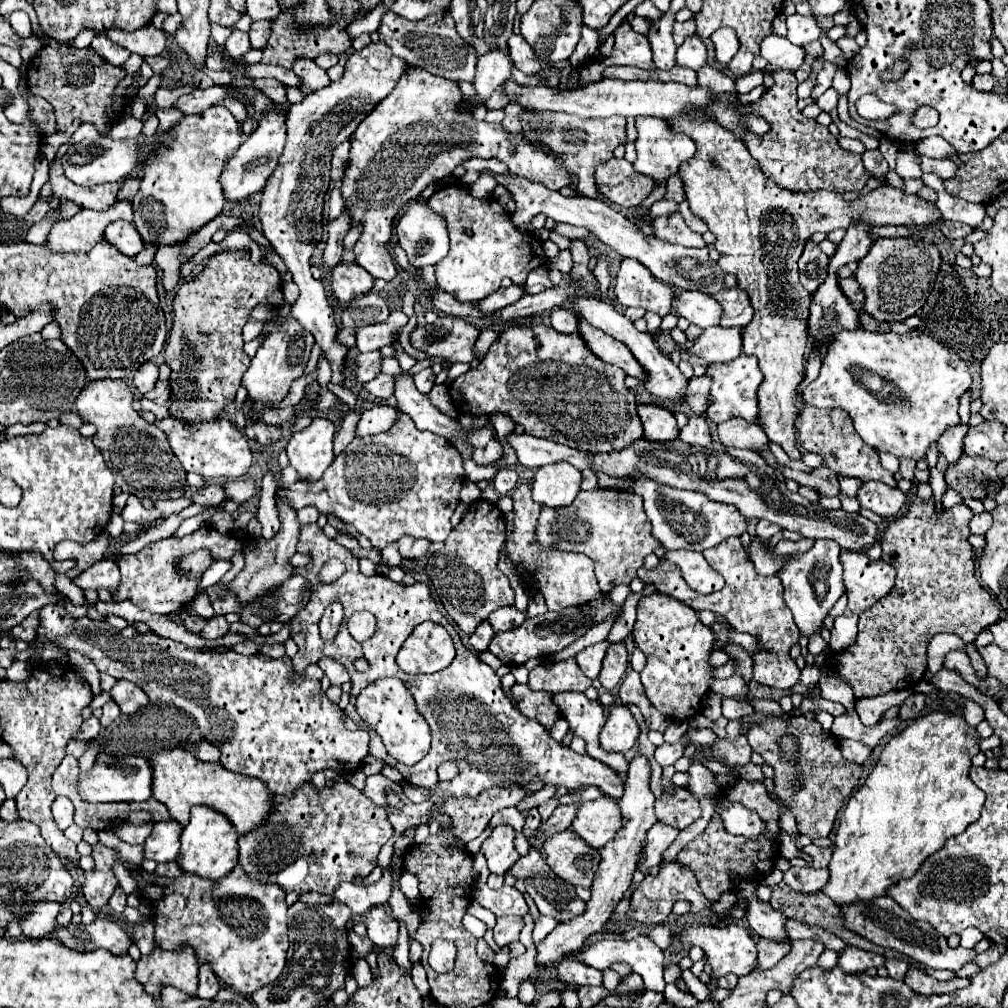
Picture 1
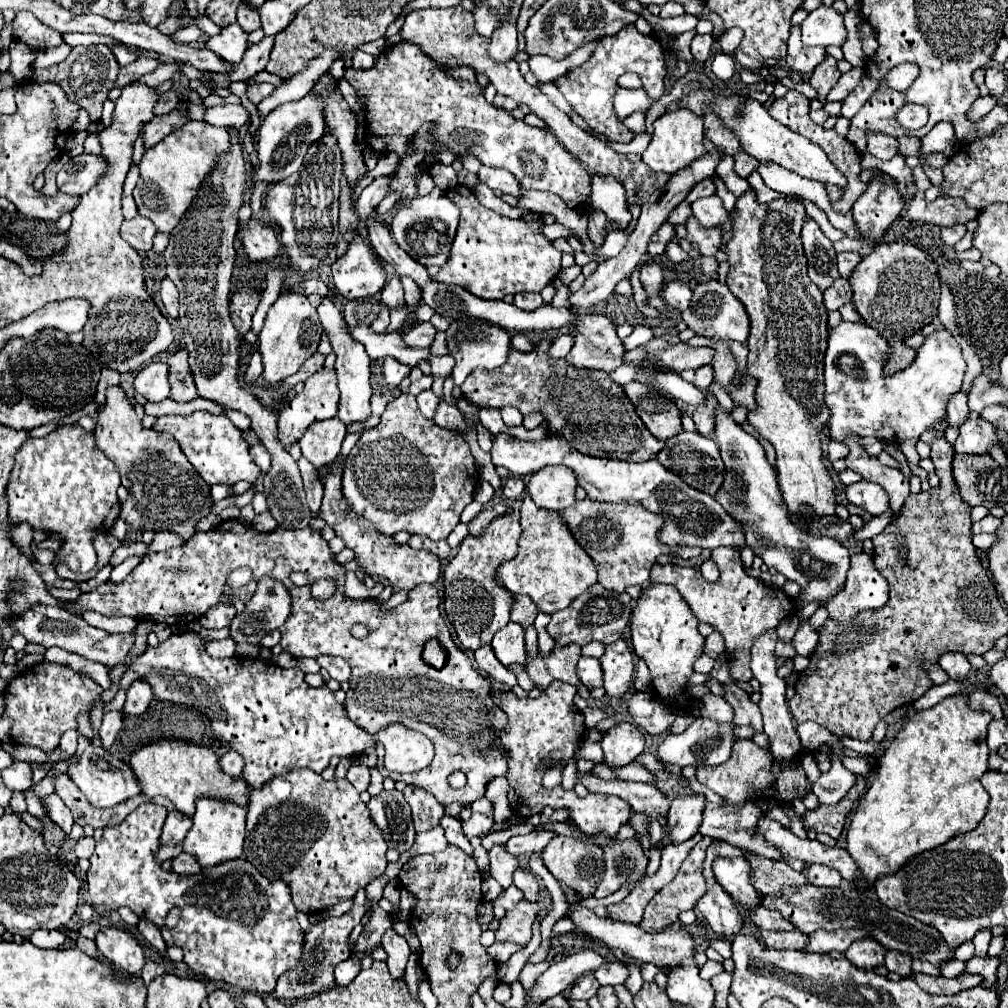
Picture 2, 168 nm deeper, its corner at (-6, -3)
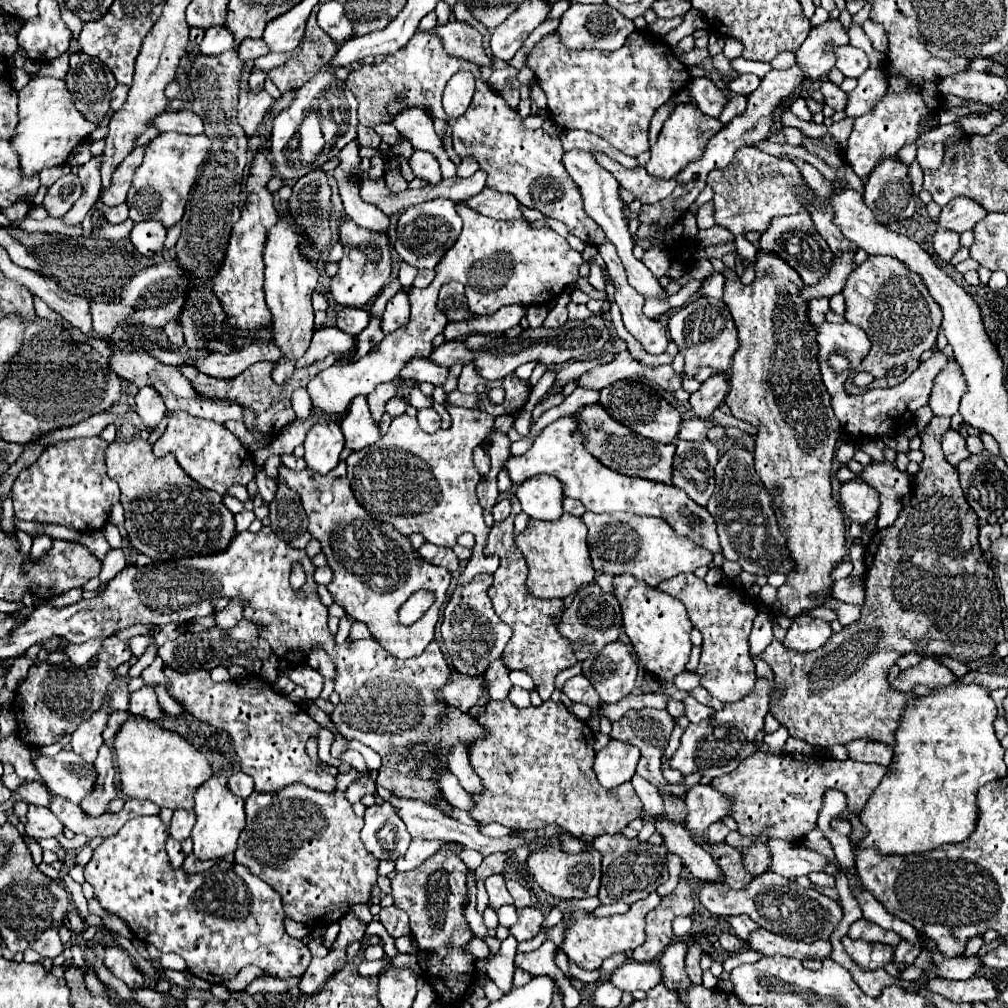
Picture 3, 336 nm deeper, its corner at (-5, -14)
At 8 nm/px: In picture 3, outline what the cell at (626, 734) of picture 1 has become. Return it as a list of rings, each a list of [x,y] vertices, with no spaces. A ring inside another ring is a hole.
[[[612,739],[604,749],[596,753],[594,773],[602,787],[614,789],[620,783],[626,783],[634,777],[638,759],[640,759],[638,747]]]

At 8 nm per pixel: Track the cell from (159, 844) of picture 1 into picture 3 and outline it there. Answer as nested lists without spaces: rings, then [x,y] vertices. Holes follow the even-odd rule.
[[[174,811],[172,815],[172,821],[170,821],[170,837],[176,839],[176,841],[184,841],[190,837],[192,833],[192,827],[196,823],[196,817],[194,817],[194,811]]]

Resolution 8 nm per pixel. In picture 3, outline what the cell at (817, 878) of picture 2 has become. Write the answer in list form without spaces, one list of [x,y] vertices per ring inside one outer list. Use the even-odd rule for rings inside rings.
[[[822,871],[810,873],[808,877],[810,877],[810,881],[812,881],[812,885],[814,885],[816,889],[822,889],[822,887],[834,887],[834,885],[836,885],[834,877],[828,875],[828,873],[822,873]]]

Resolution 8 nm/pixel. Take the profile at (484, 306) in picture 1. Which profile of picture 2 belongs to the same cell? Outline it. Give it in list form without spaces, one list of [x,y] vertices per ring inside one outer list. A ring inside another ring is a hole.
[[[521,292],[519,296],[515,296],[515,306],[523,310],[535,310],[543,306],[543,298],[537,292]]]

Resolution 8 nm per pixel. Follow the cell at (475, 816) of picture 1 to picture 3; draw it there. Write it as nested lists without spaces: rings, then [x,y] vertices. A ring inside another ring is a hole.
[[[436,853],[420,867],[398,873],[392,879],[394,905],[408,913],[412,935],[418,949],[426,955],[426,979],[434,987],[438,999],[448,1007],[464,1001],[468,989],[476,981],[476,957],[464,949],[474,939],[464,917],[466,873],[468,867],[460,857]]]

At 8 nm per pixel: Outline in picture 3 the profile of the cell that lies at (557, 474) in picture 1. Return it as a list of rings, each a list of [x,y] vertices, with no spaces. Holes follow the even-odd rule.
[[[538,475],[534,479],[526,479],[516,491],[518,501],[522,503],[522,511],[532,519],[556,521],[562,517],[562,483],[552,475]]]

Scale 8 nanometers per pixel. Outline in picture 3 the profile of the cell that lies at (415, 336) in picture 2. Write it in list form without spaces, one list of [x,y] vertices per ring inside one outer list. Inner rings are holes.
[[[444,341],[440,347],[434,347],[434,351],[430,353],[430,361],[442,367],[452,367],[456,363],[466,365],[472,361],[472,353],[460,341]]]

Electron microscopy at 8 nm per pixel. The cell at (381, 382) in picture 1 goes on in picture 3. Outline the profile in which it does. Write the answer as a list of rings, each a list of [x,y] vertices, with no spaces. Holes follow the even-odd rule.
[[[458,389],[446,395],[446,403],[448,405],[456,405],[456,407],[476,407],[476,399],[472,399],[472,395],[464,395]]]

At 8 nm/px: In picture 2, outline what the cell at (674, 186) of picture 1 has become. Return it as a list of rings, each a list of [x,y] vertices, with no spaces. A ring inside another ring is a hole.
[[[707,178],[707,180],[699,182],[699,184],[687,194],[687,202],[695,202],[695,200],[705,198],[705,196],[711,196],[711,194],[715,194],[715,182],[713,182],[711,178]]]

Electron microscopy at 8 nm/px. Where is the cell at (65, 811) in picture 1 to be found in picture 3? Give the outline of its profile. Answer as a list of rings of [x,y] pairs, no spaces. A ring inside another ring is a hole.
[[[28,805],[26,835],[42,839],[42,837],[58,837],[62,835],[62,831],[64,831],[62,821],[56,819],[56,815],[48,807]]]

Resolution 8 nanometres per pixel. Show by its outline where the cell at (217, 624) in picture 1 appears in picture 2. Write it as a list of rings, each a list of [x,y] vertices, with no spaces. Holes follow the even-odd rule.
[[[219,602],[217,606],[209,608],[207,614],[201,616],[201,624],[205,628],[225,628],[227,624],[231,624],[231,620],[235,618],[235,614],[237,614],[237,610],[235,610],[233,604]]]

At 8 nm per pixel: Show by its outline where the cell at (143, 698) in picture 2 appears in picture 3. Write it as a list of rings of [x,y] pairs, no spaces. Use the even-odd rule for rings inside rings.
[[[144,685],[142,689],[138,689],[130,695],[128,711],[134,713],[134,715],[142,715],[150,721],[156,721],[156,719],[162,717],[162,709],[158,705],[158,699],[156,699],[152,685]]]

